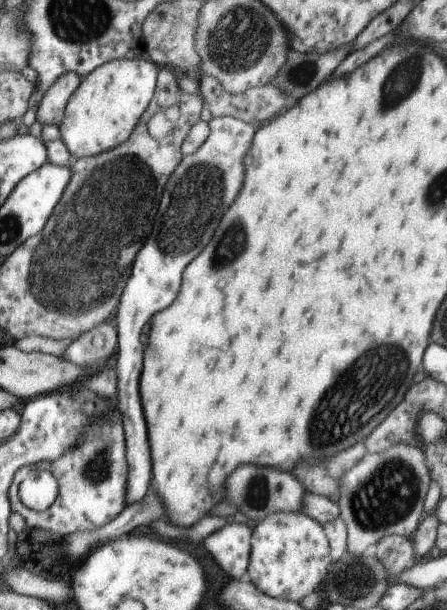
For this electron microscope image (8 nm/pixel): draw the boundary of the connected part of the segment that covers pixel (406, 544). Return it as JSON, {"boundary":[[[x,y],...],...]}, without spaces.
{"boundary":[[[387,535],[377,543],[377,559],[395,577],[411,569],[420,561],[415,557],[411,538],[400,535]]]}

